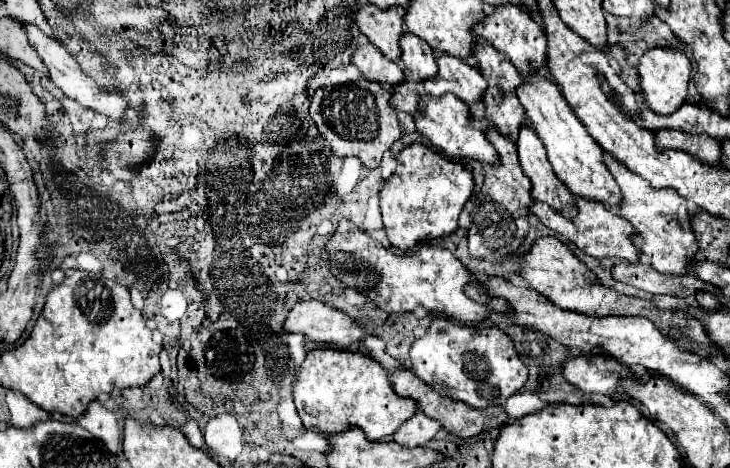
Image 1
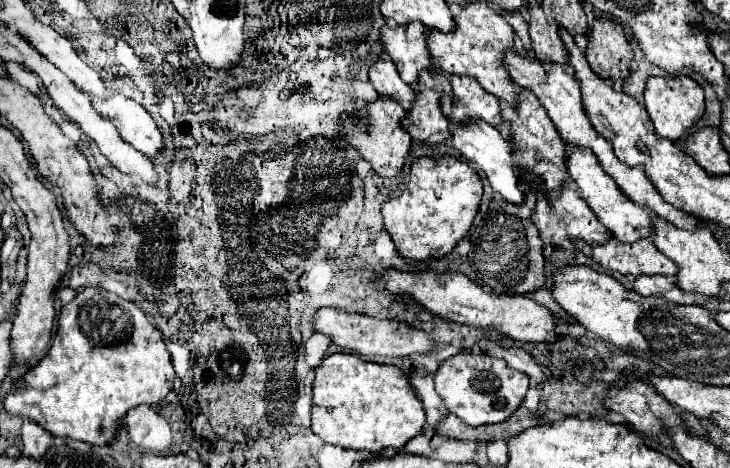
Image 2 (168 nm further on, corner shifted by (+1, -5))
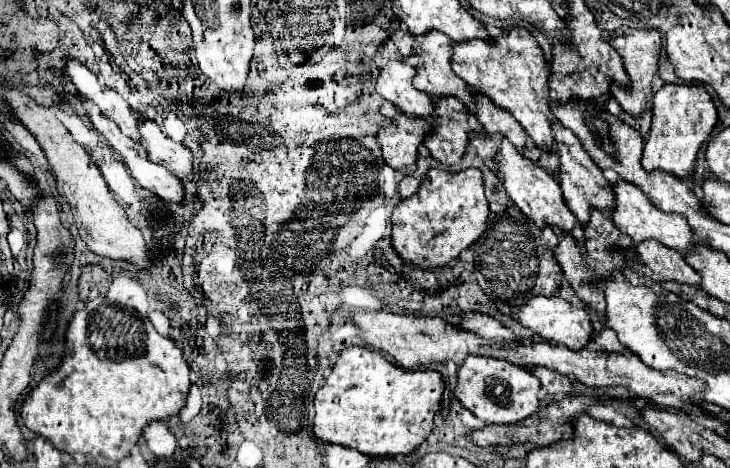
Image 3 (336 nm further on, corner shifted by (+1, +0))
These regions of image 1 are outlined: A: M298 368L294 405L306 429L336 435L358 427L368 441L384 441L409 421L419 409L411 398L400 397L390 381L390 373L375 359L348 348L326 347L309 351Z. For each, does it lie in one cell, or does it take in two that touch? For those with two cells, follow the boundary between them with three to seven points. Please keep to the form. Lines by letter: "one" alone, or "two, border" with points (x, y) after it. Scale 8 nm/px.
A: one

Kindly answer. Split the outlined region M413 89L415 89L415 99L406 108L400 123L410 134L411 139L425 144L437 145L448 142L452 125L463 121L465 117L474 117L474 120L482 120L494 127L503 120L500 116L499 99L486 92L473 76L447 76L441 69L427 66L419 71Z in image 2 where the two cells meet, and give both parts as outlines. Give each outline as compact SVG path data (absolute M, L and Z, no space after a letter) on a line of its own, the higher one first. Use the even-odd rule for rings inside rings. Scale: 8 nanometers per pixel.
M427 66L421 69L417 76L417 81L413 85L415 89L415 99L411 101L411 105L406 108L406 111L400 123L402 128L410 134L411 139L418 140L425 144L437 145L449 141L450 131L452 124L446 116L442 114L441 107L439 106L439 97L443 93L451 93L451 84L449 77L441 69L432 68Z
M449 75L451 93L439 97L442 114L453 125L465 117L474 117L496 127L502 120L500 101L486 92L473 76Z

